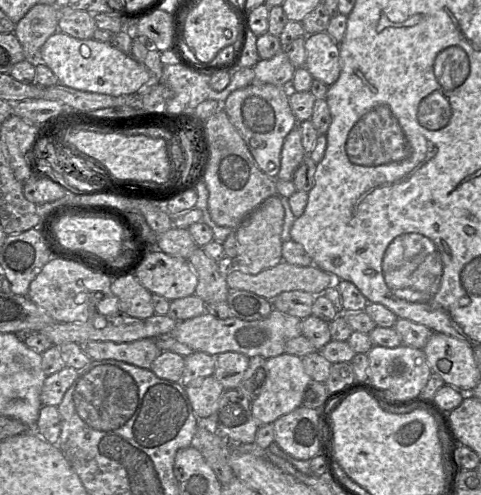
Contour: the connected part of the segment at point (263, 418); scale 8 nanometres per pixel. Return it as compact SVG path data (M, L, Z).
M283 353L266 359L267 376L258 395L251 401L251 410L254 418L260 425L273 423L276 419L302 405L304 393L312 378L307 374L302 358Z

